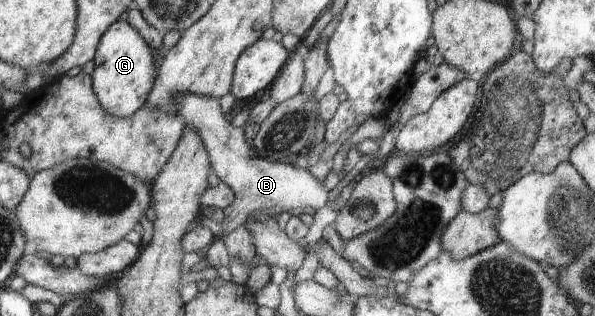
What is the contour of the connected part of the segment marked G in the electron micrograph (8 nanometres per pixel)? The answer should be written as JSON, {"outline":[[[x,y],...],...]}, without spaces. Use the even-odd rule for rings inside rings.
{"outline":[[[117,20],[108,27],[97,44],[93,61],[96,66],[91,75],[92,89],[109,114],[122,118],[132,116],[147,104],[158,72],[156,59],[151,55],[151,49],[145,39],[127,20]]]}

